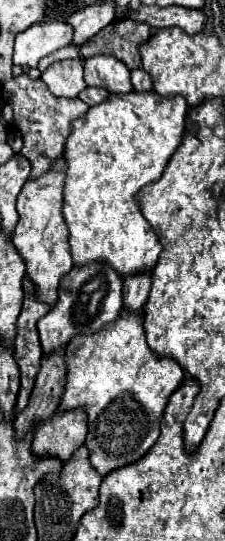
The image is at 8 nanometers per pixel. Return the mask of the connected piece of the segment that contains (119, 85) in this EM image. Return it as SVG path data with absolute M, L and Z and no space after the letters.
M97 54L97 56L87 58L83 64L85 64L87 86L105 88L107 92L113 92L113 94L125 94L133 90L129 68L115 56Z

